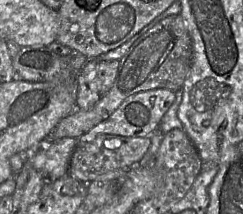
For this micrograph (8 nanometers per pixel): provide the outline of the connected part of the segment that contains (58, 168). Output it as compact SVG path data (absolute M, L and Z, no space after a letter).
M75 138L46 143L28 155L28 161L47 181L55 181L69 173L70 160L77 143Z

